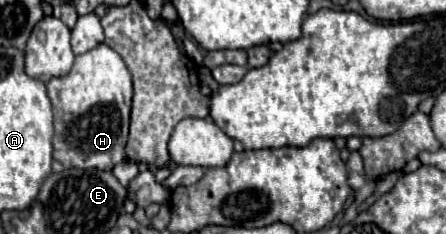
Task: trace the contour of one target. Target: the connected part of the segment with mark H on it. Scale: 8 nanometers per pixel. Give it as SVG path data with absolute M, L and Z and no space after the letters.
M100 44L94 50L76 56L72 70L66 76L52 78L48 84L48 98L54 108L54 160L64 168L96 168L112 170L116 164L126 160L126 138L132 104L132 74L118 52L110 46Z

